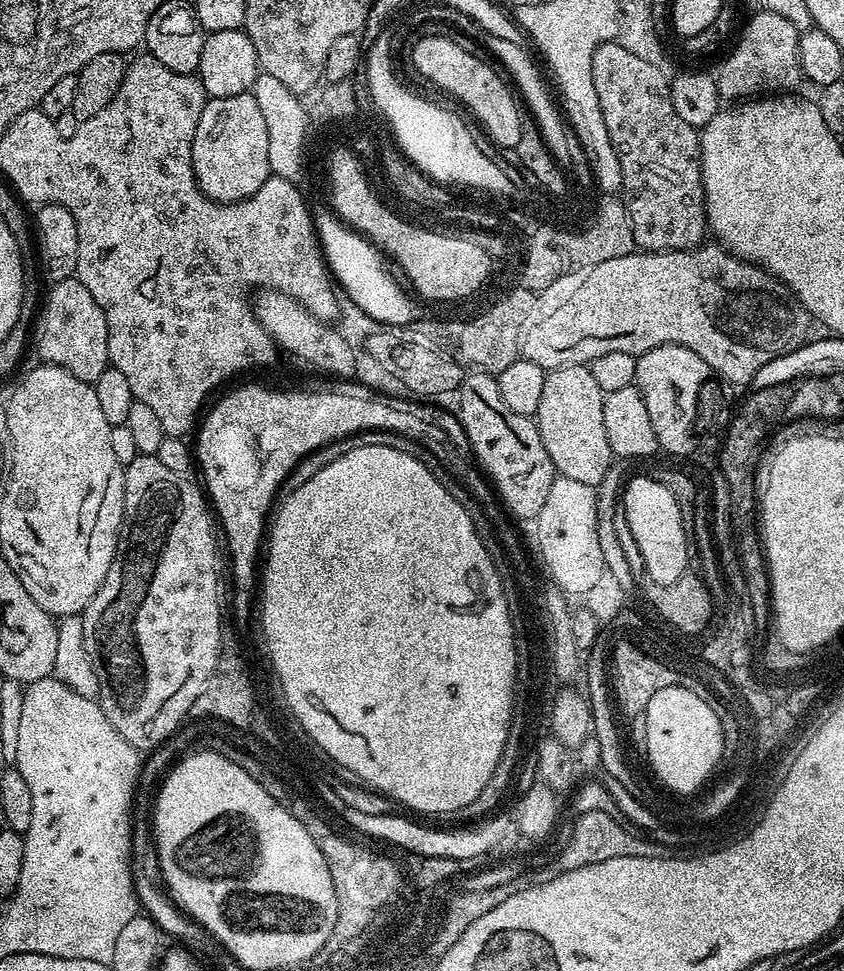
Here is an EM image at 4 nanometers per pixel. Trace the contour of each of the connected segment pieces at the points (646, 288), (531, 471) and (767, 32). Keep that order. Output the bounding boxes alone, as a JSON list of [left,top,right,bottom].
[[520,242,810,386],[458,370,558,521],[715,10,801,102]]

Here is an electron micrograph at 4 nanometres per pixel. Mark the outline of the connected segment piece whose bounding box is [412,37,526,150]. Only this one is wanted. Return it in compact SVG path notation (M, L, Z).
M426 37L415 41L412 46L412 64L422 79L449 92L458 103L465 104L472 111L472 120L484 129L497 149L514 150L518 146L518 138L522 138L522 130L526 126L526 120L520 117L521 105L509 81L499 72L500 77L487 64L485 57L475 57L469 51L462 50L450 38Z

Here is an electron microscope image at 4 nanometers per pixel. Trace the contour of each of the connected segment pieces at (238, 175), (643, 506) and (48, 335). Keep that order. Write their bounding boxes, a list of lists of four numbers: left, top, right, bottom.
[[192,91,270,204],[622,475,690,584],[34,278,110,385]]

